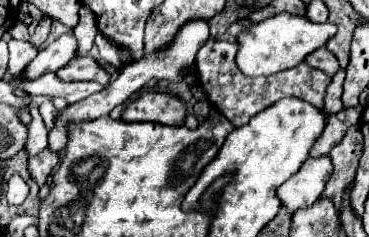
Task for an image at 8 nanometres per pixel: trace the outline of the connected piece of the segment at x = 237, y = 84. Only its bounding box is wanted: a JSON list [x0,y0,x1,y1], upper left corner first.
[195,40,331,128]

